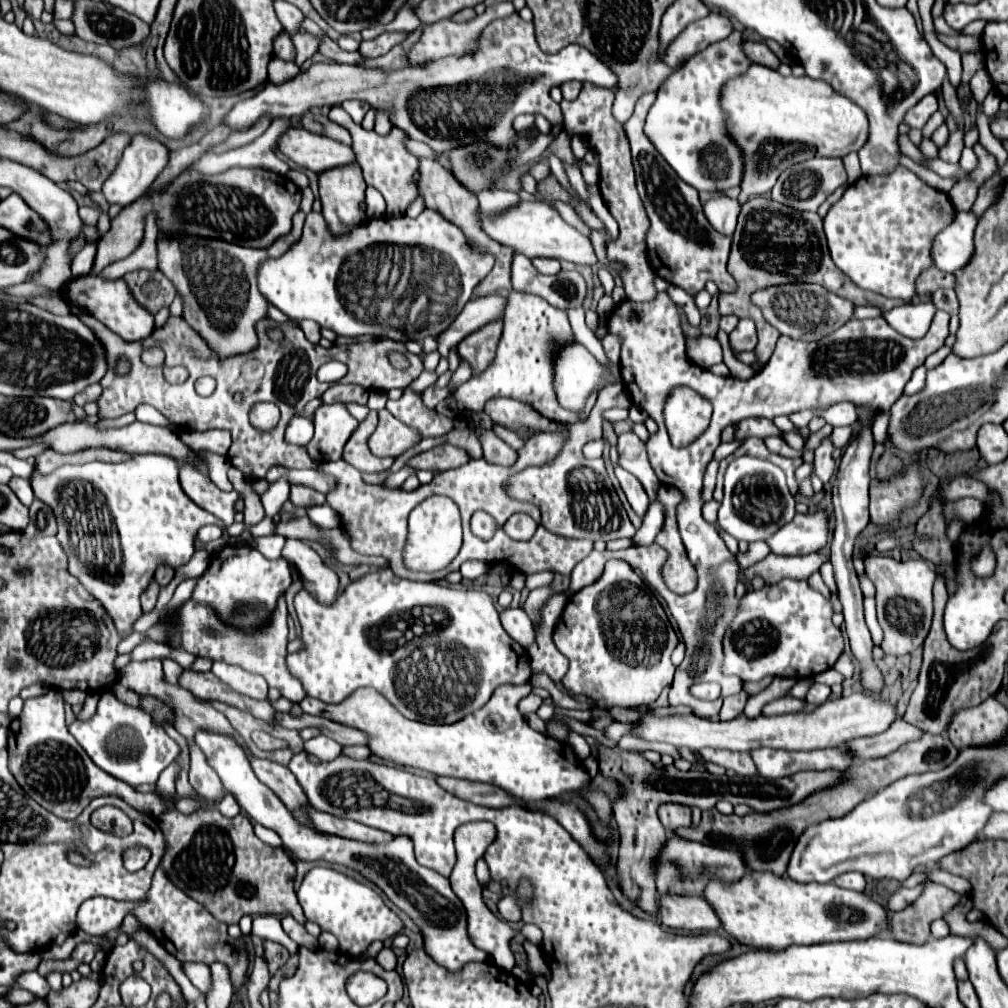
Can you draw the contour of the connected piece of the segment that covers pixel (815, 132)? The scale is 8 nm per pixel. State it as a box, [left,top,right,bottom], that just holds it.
[723,64,869,198]

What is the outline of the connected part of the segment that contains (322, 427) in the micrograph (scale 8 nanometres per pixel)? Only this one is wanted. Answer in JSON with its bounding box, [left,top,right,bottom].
[307,402,359,462]

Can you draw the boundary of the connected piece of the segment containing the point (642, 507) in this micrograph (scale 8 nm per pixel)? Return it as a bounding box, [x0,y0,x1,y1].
[615,468,649,518]

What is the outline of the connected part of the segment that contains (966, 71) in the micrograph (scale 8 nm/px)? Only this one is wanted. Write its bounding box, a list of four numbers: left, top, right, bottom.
[961,52,985,86]

